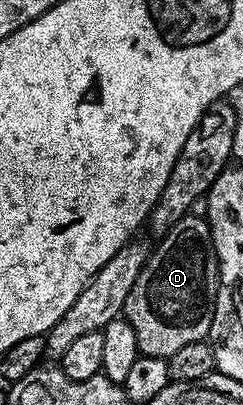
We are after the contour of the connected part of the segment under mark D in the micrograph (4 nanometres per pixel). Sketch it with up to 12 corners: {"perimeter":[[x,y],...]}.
{"perimeter":[[192,213],[148,254],[122,318],[140,355],[211,334],[219,259]]}

